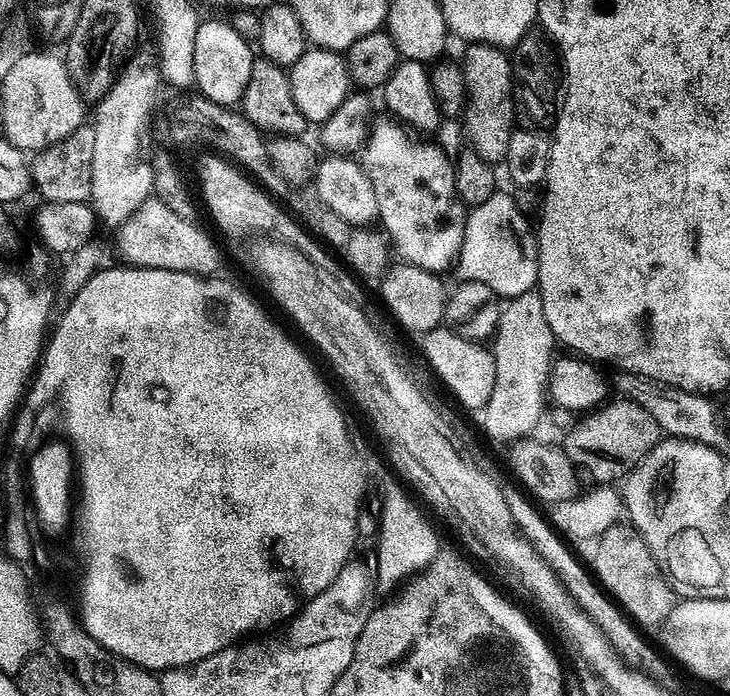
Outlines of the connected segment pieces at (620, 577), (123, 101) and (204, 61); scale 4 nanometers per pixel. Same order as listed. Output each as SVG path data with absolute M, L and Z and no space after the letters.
M617 522L599 536L594 546L596 553L592 556L590 568L600 587L609 597L641 629L656 628L663 620L665 623L672 615L673 606L678 603L678 596L672 593L673 585L650 554L639 532L627 523Z
M134 60L128 63L117 73L112 85L110 85L103 99L95 105L96 114L92 118L94 134L94 157L92 175L92 199L90 206L101 223L112 224L114 228L119 227L128 220L130 214L134 213L147 201L152 194L152 184L155 168L152 161L156 155L154 149L154 138L152 126L154 114L160 98L160 84L162 77L159 69L152 65Z
M201 19L198 34L194 34L194 74L195 87L199 95L210 102L236 106L244 99L246 82L250 82L250 66L254 59L253 45L232 28L225 20Z

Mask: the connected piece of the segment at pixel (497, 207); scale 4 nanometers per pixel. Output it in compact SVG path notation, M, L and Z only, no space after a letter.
M496 190L486 202L473 207L467 213L464 221L464 237L460 251L454 261L454 271L460 275L461 281L482 282L482 286L490 286L497 296L511 298L526 294L536 288L536 275L538 274L538 258L532 249L532 236L520 220L521 205L516 205L502 190Z

